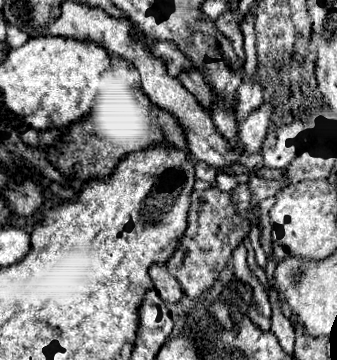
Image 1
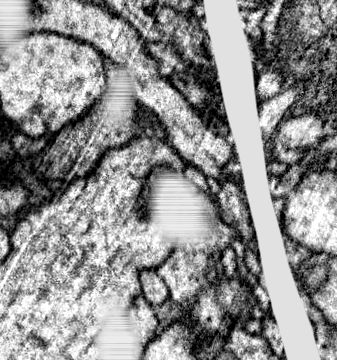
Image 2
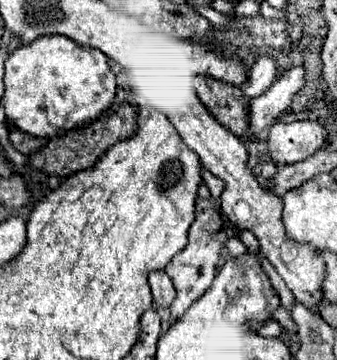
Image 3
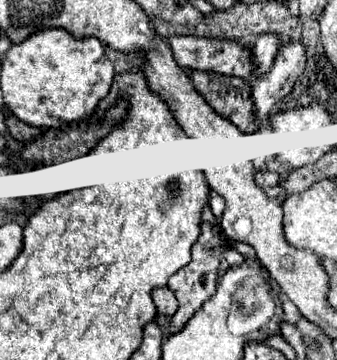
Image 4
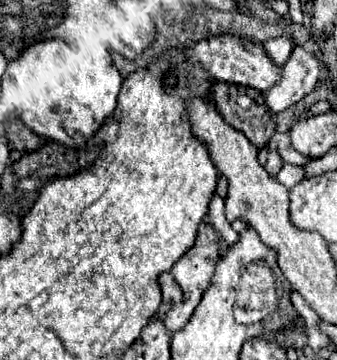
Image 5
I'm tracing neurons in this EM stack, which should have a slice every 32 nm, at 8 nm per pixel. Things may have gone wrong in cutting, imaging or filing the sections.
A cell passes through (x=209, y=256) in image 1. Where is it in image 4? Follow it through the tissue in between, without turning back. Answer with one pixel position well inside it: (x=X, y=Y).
(x=194, y=284)

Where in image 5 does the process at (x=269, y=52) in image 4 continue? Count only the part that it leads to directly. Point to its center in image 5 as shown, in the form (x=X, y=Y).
(x=280, y=50)

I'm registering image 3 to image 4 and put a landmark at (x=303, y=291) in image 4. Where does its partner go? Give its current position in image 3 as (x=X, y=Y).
(x=303, y=281)

